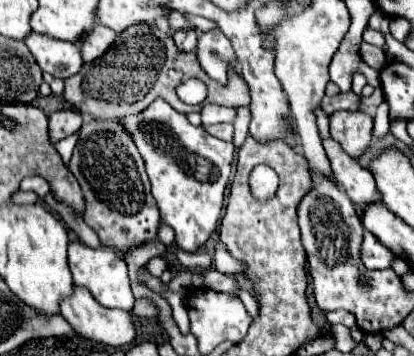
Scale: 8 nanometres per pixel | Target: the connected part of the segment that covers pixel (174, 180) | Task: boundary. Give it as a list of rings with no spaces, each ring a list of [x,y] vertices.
[[[155,99],[139,115],[121,117],[121,123],[145,159],[161,221],[175,229],[175,243],[183,251],[197,251],[211,237],[221,215],[235,147],[209,135],[203,127],[193,127],[163,99]]]

